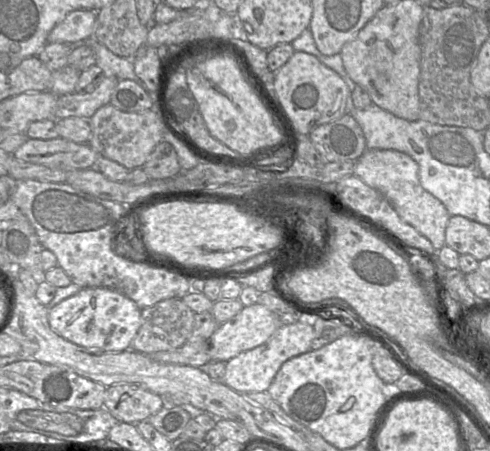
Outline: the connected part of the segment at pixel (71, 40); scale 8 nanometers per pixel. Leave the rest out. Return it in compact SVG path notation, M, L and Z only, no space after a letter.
M73 11L53 28L47 42L77 44L94 38L96 19L96 11Z

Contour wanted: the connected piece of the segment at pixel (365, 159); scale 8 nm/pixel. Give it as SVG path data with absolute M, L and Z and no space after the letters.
M366 149L356 160L354 176L382 194L404 222L431 242L435 251L445 246L445 231L451 216L446 207L421 186L418 164L409 155L396 150Z

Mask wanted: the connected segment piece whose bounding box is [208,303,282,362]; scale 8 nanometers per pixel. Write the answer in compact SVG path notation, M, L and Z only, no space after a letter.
M256 303L243 307L227 322L220 324L208 340L210 361L227 362L241 352L265 343L282 326L280 317Z

